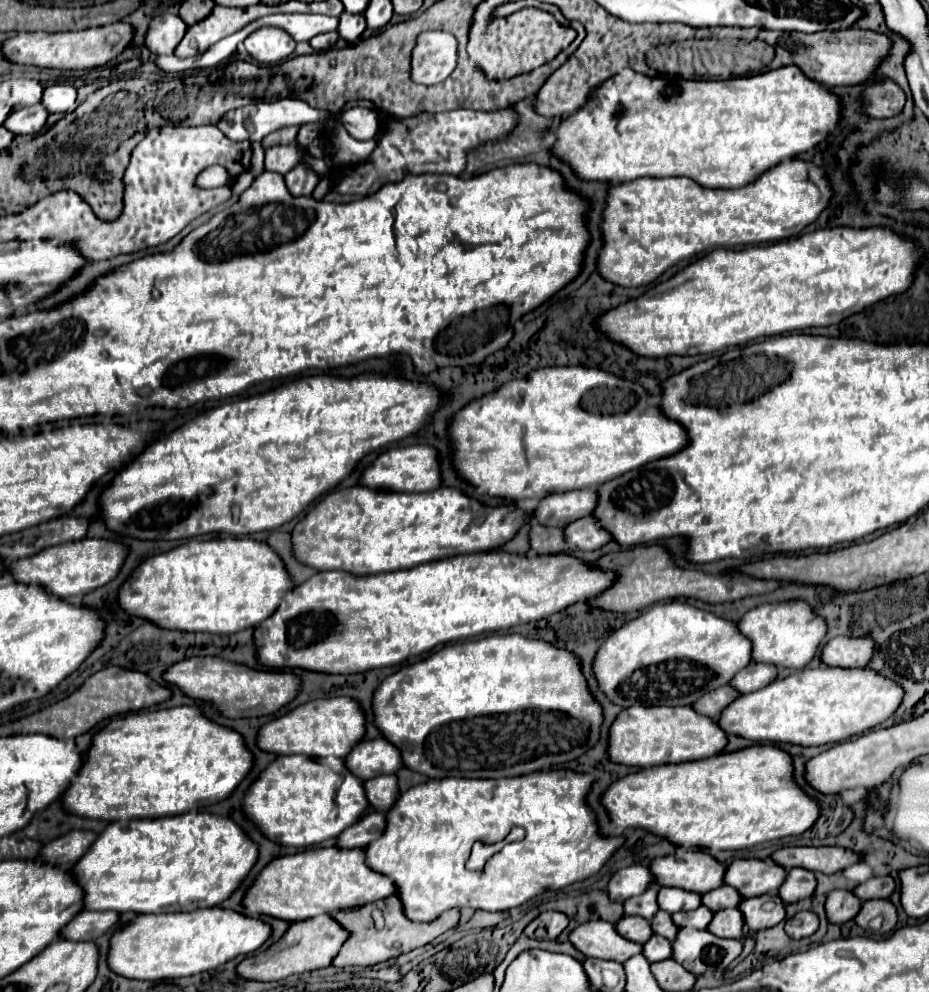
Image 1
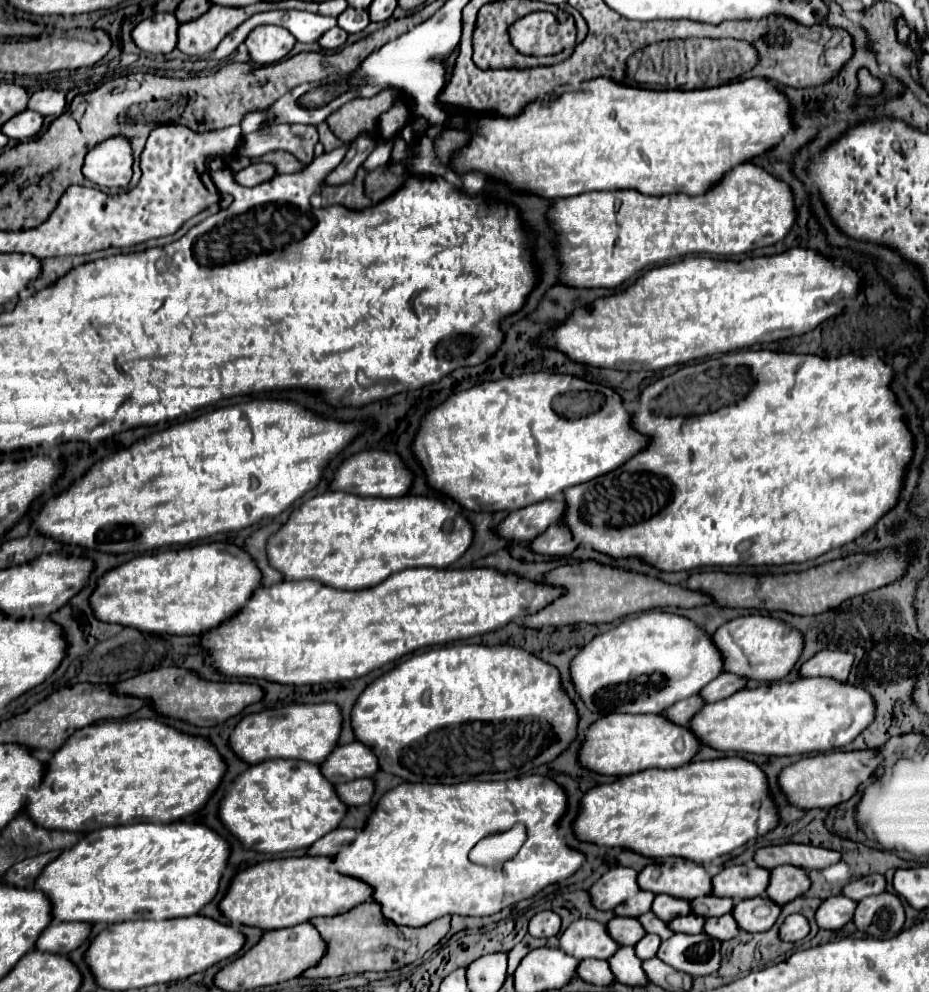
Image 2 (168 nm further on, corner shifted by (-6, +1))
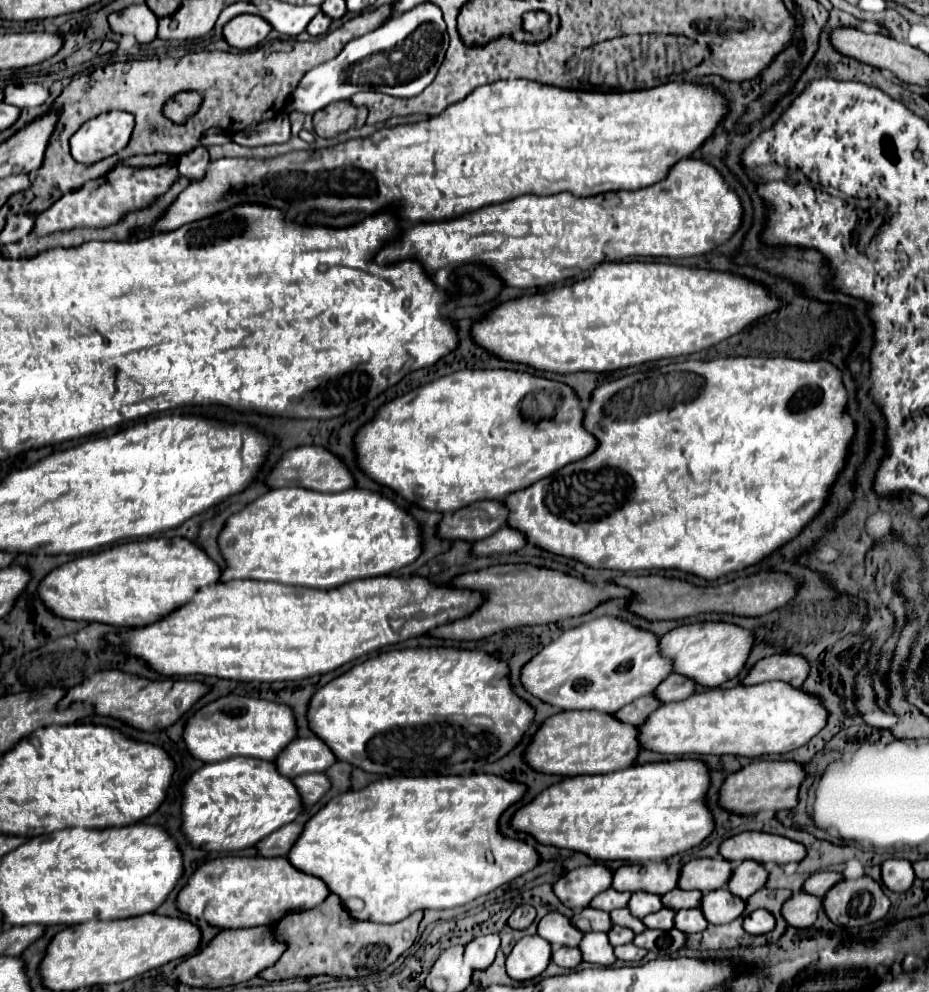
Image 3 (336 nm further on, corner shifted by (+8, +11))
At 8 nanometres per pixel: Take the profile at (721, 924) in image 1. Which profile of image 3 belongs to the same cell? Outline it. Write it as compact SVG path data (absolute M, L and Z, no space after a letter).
M680 909L676 911L674 927L684 933L700 933L708 927L708 921L700 909Z

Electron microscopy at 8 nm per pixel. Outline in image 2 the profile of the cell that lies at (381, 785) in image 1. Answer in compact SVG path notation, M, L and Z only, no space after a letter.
M358 779L344 785L336 785L336 795L346 805L366 805L372 799L374 793L374 781L372 779Z

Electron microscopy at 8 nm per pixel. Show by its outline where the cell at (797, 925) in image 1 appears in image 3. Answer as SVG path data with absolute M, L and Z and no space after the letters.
M758 909L754 911L752 915L748 915L744 919L744 929L752 935L764 935L764 933L770 933L772 929L776 927L776 919L770 911L766 909Z

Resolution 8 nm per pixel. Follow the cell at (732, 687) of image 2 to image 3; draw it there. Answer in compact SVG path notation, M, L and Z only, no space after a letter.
M672 673L668 679L664 679L658 689L656 689L656 697L664 703L670 701L680 701L680 699L688 699L692 693L696 691L696 683L690 677Z

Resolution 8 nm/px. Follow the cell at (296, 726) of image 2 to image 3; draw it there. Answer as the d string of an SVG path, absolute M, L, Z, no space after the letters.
M244 695L220 697L204 705L190 717L184 729L188 751L204 763L216 763L236 755L274 761L296 737L298 727L290 705L252 699Z

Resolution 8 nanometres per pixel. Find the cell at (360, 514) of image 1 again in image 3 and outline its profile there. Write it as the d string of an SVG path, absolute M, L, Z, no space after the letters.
M282 487L268 491L244 511L232 515L220 533L220 549L228 561L220 577L222 581L256 579L334 589L356 579L388 575L414 563L422 555L422 527L404 507L380 491L348 489L340 493L318 493L302 487Z

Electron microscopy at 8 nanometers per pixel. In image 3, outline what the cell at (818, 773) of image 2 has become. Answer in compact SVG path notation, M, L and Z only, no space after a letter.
M752 761L740 771L732 773L722 789L720 803L734 813L758 813L764 809L794 809L798 805L798 789L806 781L806 769L794 761Z

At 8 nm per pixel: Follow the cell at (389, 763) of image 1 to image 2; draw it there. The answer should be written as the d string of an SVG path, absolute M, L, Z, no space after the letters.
M358 741L338 745L320 765L322 775L332 783L346 783L360 777L372 777L378 771L378 759L370 749Z

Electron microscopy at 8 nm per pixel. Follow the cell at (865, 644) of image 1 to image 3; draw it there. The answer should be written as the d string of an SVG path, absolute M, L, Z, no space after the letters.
M782 653L764 657L754 665L754 669L746 675L744 685L756 685L766 681L786 681L794 687L800 687L810 673L810 665L804 657L798 657L794 653Z

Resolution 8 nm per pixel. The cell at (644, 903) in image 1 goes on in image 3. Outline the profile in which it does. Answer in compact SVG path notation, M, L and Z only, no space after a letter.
M606 889L602 891L598 897L592 899L592 907L596 909L604 909L604 911L612 911L612 909L620 909L620 907L626 907L630 901L630 893L620 893L616 889Z

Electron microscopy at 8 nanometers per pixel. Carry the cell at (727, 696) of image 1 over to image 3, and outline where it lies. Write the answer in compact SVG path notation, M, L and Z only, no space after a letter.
M646 695L646 697L640 697L636 701L632 701L630 705L622 707L616 717L624 723L630 723L630 725L642 725L644 719L648 719L648 715L658 709L662 705L662 701L654 695Z

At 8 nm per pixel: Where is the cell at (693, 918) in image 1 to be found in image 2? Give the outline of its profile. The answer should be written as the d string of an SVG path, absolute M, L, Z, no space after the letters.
M686 915L686 917L676 917L668 923L668 927L674 931L674 933L688 933L688 935L694 935L694 933L700 933L702 931L702 923L704 919L700 915Z

